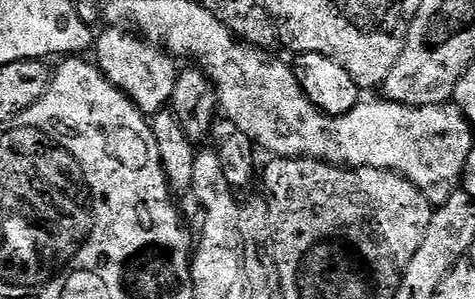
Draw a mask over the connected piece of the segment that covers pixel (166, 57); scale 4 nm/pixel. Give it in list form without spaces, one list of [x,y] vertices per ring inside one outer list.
[[[106,28],[103,34],[97,35],[92,54],[95,54],[93,57],[102,75],[117,90],[131,98],[143,114],[153,116],[158,111],[167,109],[169,100],[173,96],[173,89],[176,87],[180,66],[161,45],[143,40],[139,35],[128,30]]]

